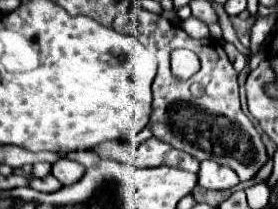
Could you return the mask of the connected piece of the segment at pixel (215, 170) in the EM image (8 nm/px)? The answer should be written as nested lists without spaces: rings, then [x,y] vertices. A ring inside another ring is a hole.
[[[203,161],[199,169],[199,185],[213,191],[225,191],[239,185],[239,177],[229,167],[223,167],[213,161]]]

